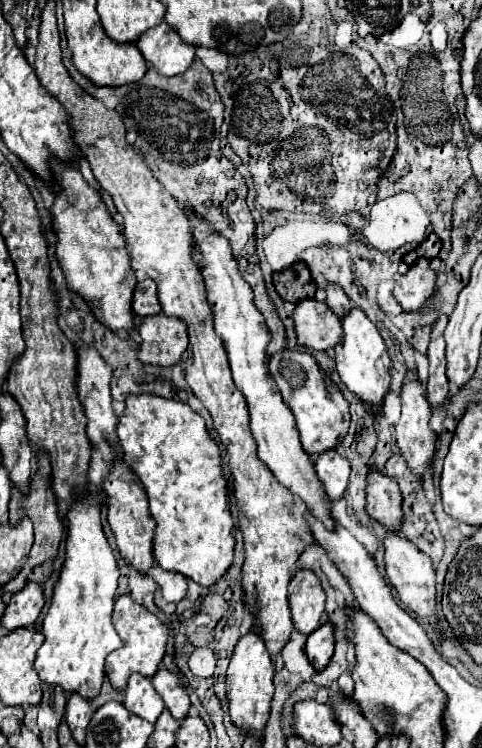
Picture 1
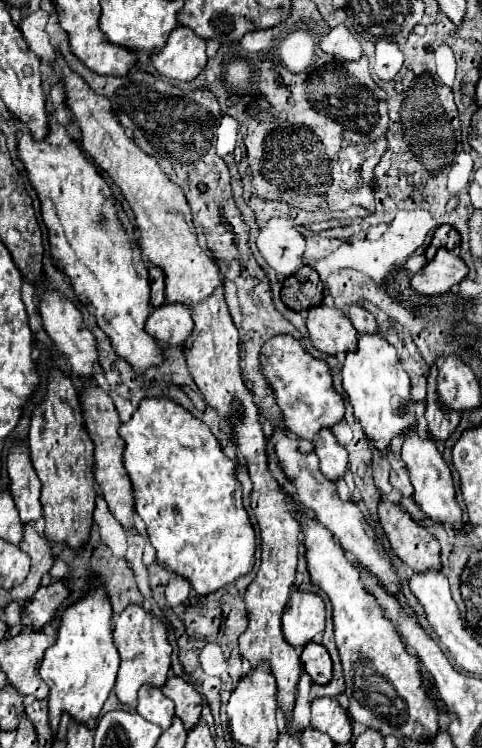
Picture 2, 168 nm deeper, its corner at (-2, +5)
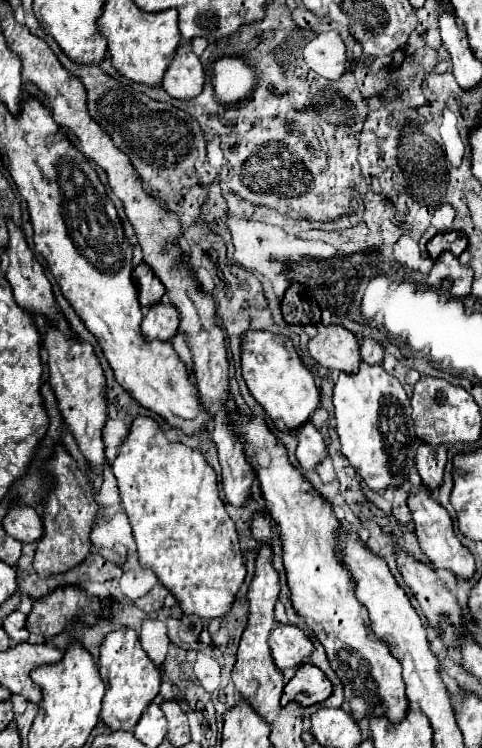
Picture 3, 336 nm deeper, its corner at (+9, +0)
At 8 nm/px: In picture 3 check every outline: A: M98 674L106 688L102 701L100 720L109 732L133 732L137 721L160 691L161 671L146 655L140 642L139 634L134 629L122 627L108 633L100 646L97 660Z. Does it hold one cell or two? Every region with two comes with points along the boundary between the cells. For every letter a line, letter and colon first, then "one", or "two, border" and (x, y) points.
A: one

